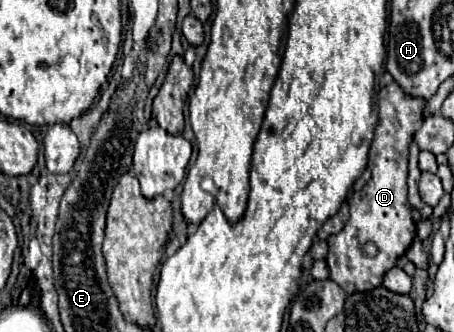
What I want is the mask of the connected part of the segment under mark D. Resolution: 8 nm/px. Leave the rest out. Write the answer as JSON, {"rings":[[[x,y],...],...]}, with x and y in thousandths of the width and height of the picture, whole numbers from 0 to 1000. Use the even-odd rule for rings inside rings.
{"rings":[[[872,247],[841,265],[833,283],[833,373],[828,373],[824,422],[819,422],[819,440],[811,458],[811,506],[819,512],[819,536],[811,542],[811,554],[793,578],[780,578],[767,596],[771,657],[744,705],[731,705],[722,717],[718,795],[727,807],[727,843],[736,843],[762,886],[811,880],[819,867],[833,867],[841,855],[846,825],[872,801],[877,777],[899,753],[899,741],[907,735],[907,723],[916,711],[916,675],[903,645],[907,620],[899,608],[894,530],[899,530],[899,428],[907,422],[921,380],[930,380],[930,331],[934,331],[930,295],[894,295],[894,283],[885,283],[885,265]],[[806,729],[828,735],[828,747],[833,747],[828,771],[815,777],[802,765],[797,747]]]}

